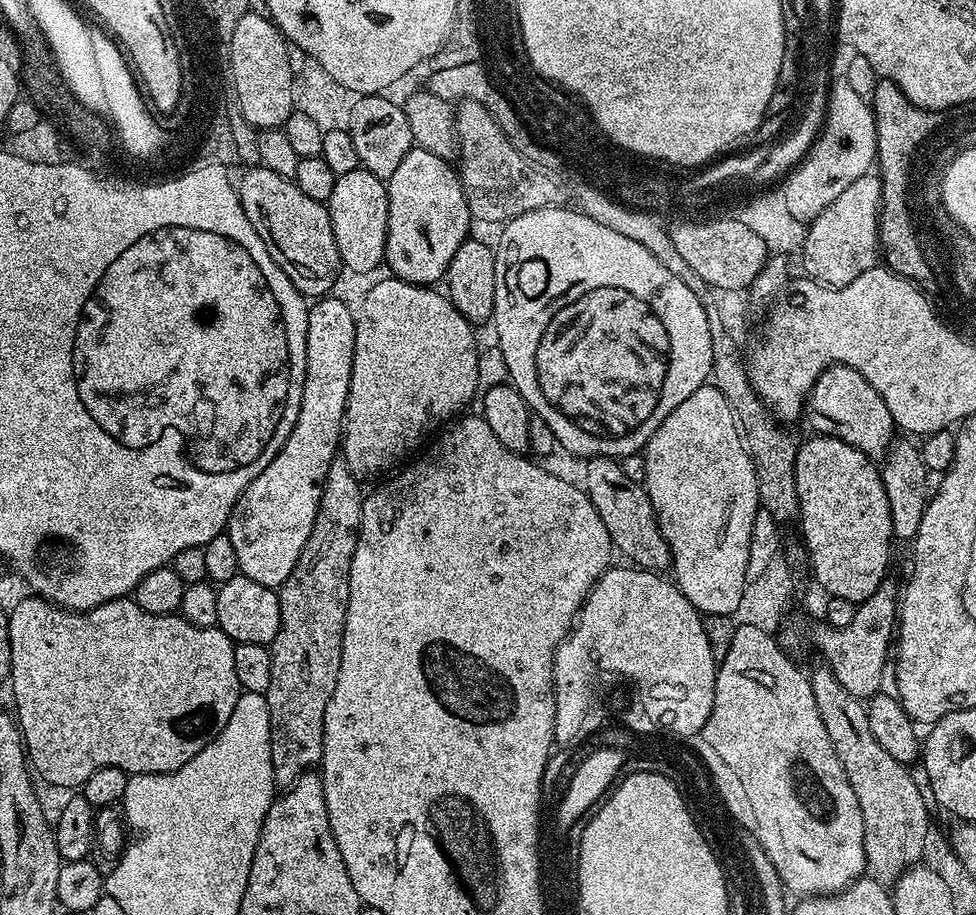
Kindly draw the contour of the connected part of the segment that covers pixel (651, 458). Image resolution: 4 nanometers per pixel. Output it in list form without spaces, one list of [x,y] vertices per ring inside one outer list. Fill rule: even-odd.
[[[716,387],[694,390],[682,406],[674,406],[674,410],[666,414],[662,426],[654,430],[642,455],[646,462],[643,485],[656,511],[660,532],[672,551],[670,572],[676,587],[704,616],[731,616],[738,610],[744,587],[749,582],[750,530],[754,530],[754,518],[761,505],[752,456],[744,447],[740,425],[730,404]]]

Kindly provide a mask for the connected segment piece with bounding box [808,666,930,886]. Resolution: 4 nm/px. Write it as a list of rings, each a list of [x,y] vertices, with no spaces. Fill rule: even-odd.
[[[819,666],[820,668],[816,669],[811,669],[808,681],[810,682],[810,686],[814,690],[814,703],[818,705],[818,714],[822,714],[822,722],[823,724],[826,725],[826,734],[828,737],[830,737],[830,746],[834,746],[834,754],[838,754],[838,762],[842,762],[842,770],[846,770],[846,782],[850,782],[850,787],[853,788],[854,790],[854,795],[858,798],[858,806],[862,806],[862,822],[864,823],[864,863],[866,865],[867,871],[870,873],[871,879],[874,880],[879,880],[881,884],[885,886],[892,886],[895,885],[896,881],[900,879],[900,875],[903,874],[904,872],[908,871],[909,868],[914,868],[917,867],[922,861],[923,858],[923,846],[925,845],[925,837],[926,837],[926,832],[928,828],[930,827],[930,821],[928,821],[928,804],[929,801],[926,799],[924,801],[924,796],[922,793],[920,793],[920,788],[918,785],[916,785],[916,780],[914,777],[911,776],[909,769],[905,767],[905,765],[902,765],[897,762],[894,758],[890,758],[890,753],[883,748],[881,744],[878,742],[878,738],[874,738],[873,732],[870,730],[870,718],[868,717],[868,710],[865,704],[865,701],[861,699],[859,696],[855,696],[854,694],[850,694],[850,690],[846,690],[846,686],[842,686],[842,682],[838,682],[838,678],[834,678],[834,674],[832,671],[828,669],[826,666]]]

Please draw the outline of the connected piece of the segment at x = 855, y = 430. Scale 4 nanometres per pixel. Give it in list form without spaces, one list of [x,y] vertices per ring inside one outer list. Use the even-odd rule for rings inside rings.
[[[831,364],[808,391],[806,420],[813,433],[822,436],[833,436],[866,454],[874,462],[883,461],[888,447],[894,439],[894,425],[886,402],[882,402],[880,392],[845,364]],[[893,432],[893,433],[892,433]]]

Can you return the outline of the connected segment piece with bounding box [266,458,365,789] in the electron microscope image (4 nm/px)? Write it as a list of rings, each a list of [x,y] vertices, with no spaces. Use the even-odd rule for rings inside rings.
[[[342,458],[330,462],[330,470],[326,476],[324,490],[318,514],[314,518],[314,526],[310,530],[310,538],[306,538],[306,546],[302,546],[302,554],[286,582],[278,589],[280,598],[280,629],[272,640],[270,651],[272,665],[270,666],[270,686],[267,690],[268,713],[270,714],[270,726],[272,727],[272,779],[281,789],[288,788],[298,779],[303,772],[313,771],[324,757],[324,719],[326,718],[326,702],[330,702],[330,694],[334,694],[334,682],[338,682],[338,666],[342,658],[342,638],[346,626],[346,610],[348,609],[348,595],[350,594],[350,562],[354,558],[354,550],[360,533],[360,519],[362,518],[362,506],[364,505],[365,493],[360,492],[361,481],[350,470],[350,466]]]

